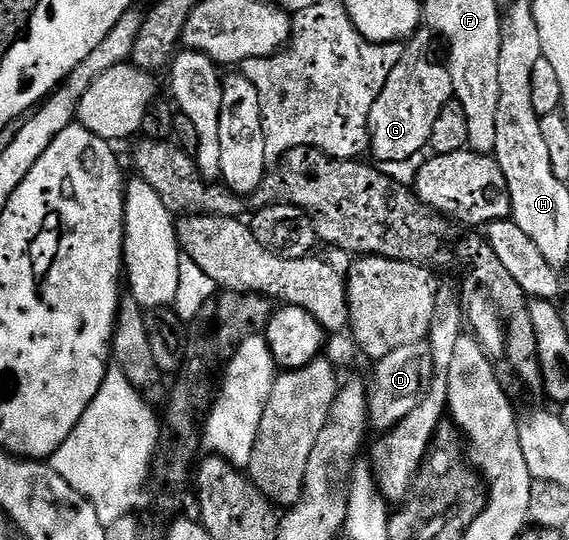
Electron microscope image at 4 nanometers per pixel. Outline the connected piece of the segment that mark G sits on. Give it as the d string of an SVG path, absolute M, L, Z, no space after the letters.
M423 50L417 51L412 58L411 55L404 56L401 64L393 68L381 96L377 96L371 109L370 153L375 153L380 163L390 164L414 158L417 152L428 149L433 124L437 124L437 116L441 116L448 102L452 101L454 92L446 65L431 62Z

